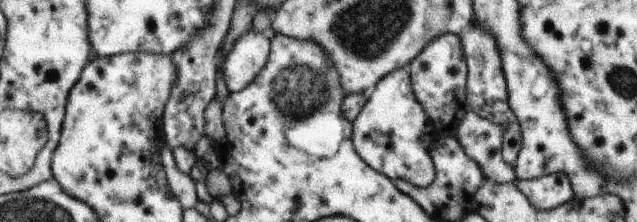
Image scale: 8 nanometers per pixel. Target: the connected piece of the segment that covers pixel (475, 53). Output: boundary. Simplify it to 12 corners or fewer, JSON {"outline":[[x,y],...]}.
{"outline":[[493,35],[459,36],[468,67],[466,106],[507,125],[502,156],[514,165],[521,128]]}

